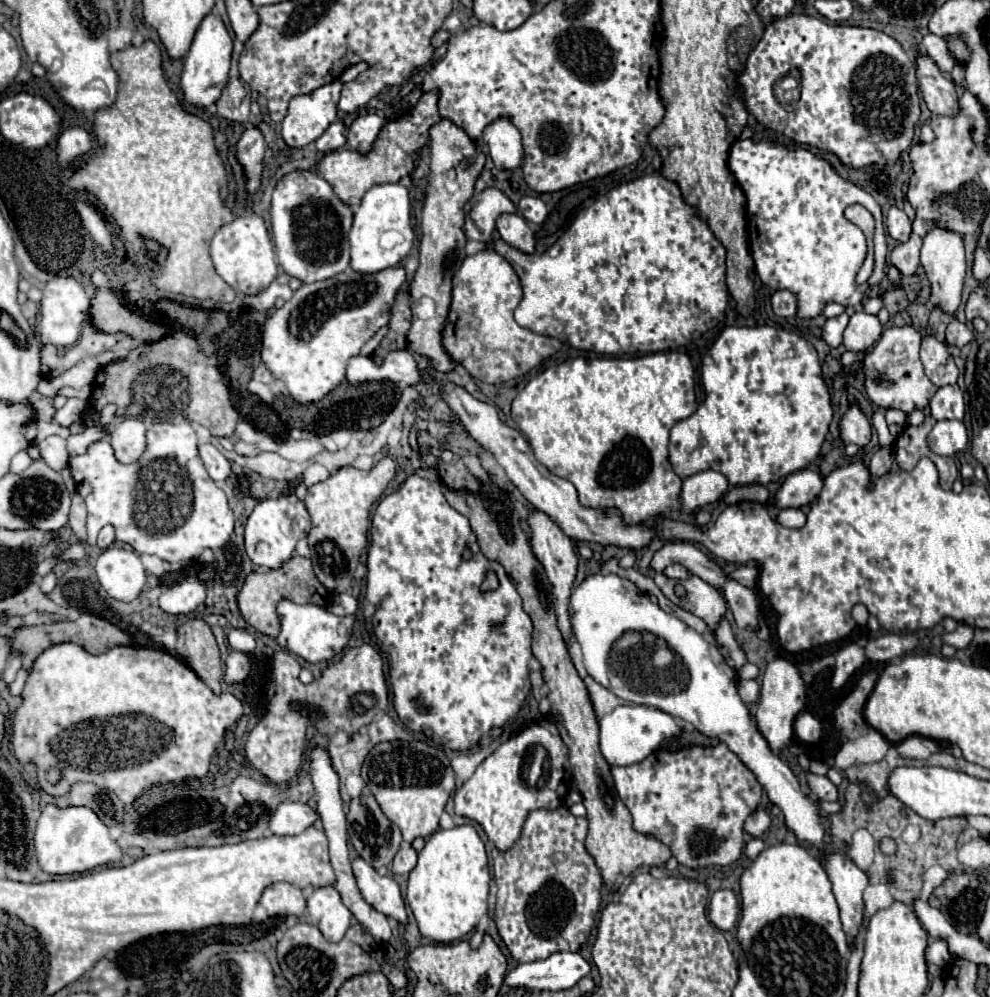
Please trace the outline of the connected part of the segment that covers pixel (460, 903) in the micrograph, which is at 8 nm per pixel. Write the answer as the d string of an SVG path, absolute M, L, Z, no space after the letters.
M454 796L451 799L453 815L445 811L441 815L440 828L426 839L424 849L418 853L418 865L408 877L406 891L406 899L416 917L420 933L436 943L458 941L470 933L478 919L488 911L486 899L490 893L490 871L484 843L490 839L478 821L456 815Z

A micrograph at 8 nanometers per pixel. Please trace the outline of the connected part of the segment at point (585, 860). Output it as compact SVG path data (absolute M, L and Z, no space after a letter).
M564 805L554 811L538 809L528 815L520 839L492 861L494 881L498 885L496 927L514 961L532 963L548 959L558 951L580 951L582 947L586 947L592 925L602 907L602 877L598 867L594 865L594 859L584 847L586 829L586 817L574 817L566 811Z

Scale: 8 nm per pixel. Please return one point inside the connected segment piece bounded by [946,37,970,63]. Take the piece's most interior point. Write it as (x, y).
(957, 48)

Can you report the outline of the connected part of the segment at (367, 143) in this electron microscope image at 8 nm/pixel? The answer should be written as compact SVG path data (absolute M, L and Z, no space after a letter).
M362 115L358 117L348 131L348 147L360 155L368 155L372 145L376 143L380 131L384 129L386 119L378 115Z

